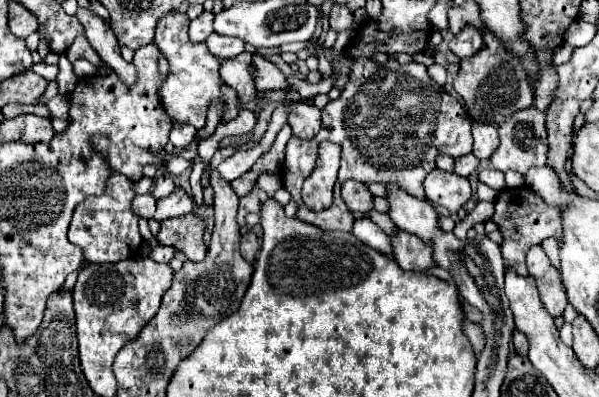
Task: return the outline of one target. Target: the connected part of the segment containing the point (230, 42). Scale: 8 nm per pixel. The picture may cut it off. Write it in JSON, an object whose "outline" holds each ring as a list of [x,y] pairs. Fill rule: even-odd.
{"outline":[[[212,33],[207,39],[206,44],[210,51],[214,51],[214,55],[218,57],[236,57],[244,51],[244,41],[236,39],[236,37],[228,37],[228,35],[219,35]]]}

